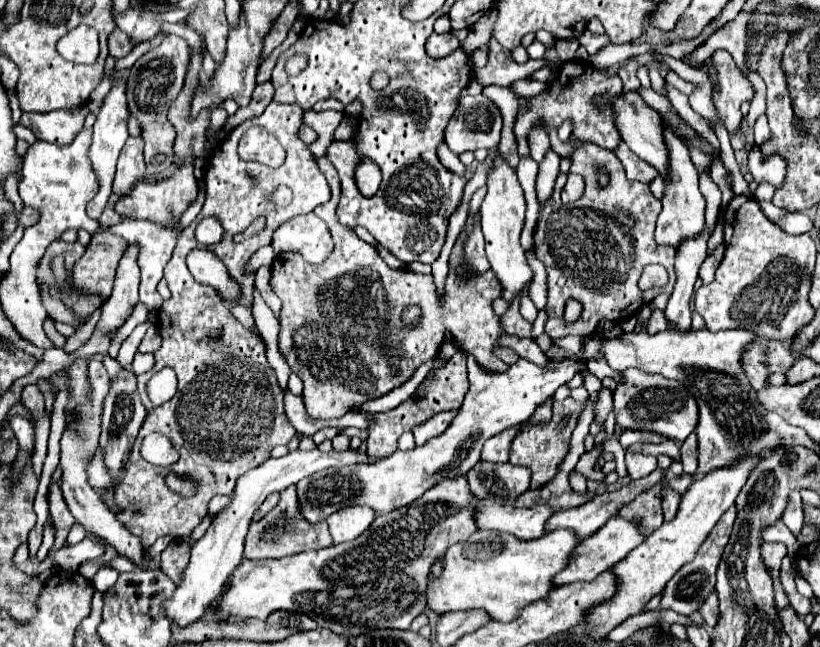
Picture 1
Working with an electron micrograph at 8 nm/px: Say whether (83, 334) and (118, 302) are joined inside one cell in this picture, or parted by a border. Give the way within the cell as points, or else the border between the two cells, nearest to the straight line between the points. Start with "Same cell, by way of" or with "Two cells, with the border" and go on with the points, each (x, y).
Two cells, with the border (73, 353), (74, 350), (78, 350), (78, 348), (87, 344), (88, 340), (92, 338), (96, 324), (98, 324), (102, 314), (102, 307)

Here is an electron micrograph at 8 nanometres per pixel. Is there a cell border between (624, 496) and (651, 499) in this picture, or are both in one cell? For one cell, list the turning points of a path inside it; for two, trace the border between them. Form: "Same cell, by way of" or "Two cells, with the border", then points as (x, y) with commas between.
Two cells, with the border (619, 515), (619, 511), (624, 506), (631, 504), (642, 492), (646, 492), (652, 486), (662, 483)

